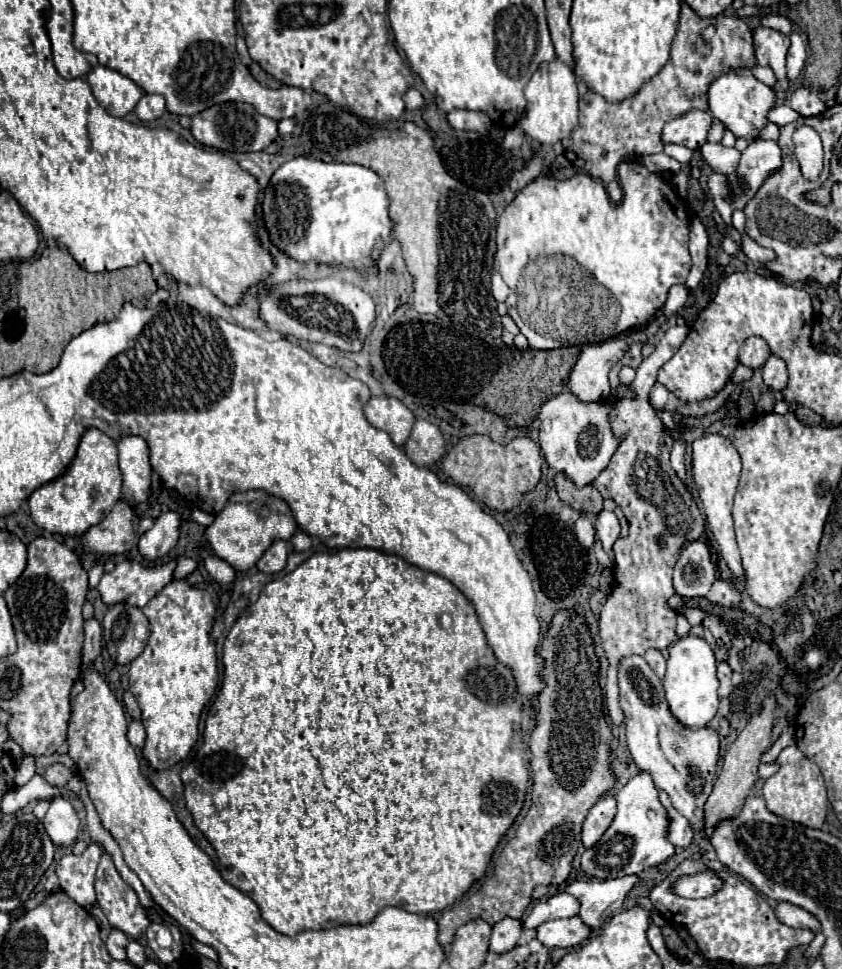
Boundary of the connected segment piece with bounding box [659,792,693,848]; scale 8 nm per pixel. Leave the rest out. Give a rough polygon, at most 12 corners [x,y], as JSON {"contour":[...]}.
{"contour":[[659,792],[661,804],[669,810],[669,842],[687,848],[693,842],[693,828],[671,806],[669,796]]}

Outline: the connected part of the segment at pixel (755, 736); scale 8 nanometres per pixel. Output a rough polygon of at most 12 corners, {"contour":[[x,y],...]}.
{"contour":[[775,696],[723,758],[705,804],[705,834],[735,818],[771,746]]}

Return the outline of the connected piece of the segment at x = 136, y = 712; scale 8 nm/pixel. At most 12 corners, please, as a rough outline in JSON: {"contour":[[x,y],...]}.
{"contour":[[131,692],[123,694],[123,704],[131,718],[141,718],[141,708]]}

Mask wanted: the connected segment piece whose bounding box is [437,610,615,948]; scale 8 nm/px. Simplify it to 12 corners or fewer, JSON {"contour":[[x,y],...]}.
{"contour":[[553,616],[531,732],[531,808],[437,942],[521,920],[563,884],[609,792],[611,728],[585,620]]}

